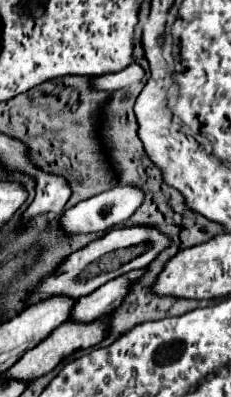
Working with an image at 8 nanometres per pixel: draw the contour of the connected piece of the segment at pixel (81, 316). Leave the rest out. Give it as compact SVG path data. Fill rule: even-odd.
M143 270L139 272L129 272L121 278L115 278L107 284L103 284L101 288L93 290L87 296L81 296L71 312L69 312L69 322L79 322L79 324L89 324L105 314L109 314L109 310L113 310L113 306L119 306L127 294L127 288L133 280L137 280L143 274Z

